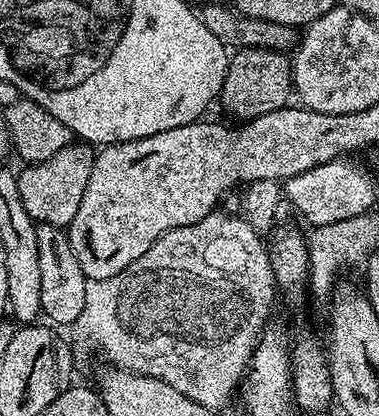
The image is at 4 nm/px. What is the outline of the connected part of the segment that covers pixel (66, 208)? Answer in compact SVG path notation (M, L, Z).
M74 140L62 152L54 152L50 160L34 162L23 167L24 171L16 174L18 180L18 196L22 196L22 205L31 216L32 221L42 226L58 226L66 228L78 213L78 204L82 204L82 196L86 193L86 184L90 181L90 172L94 172L97 151L89 143Z

